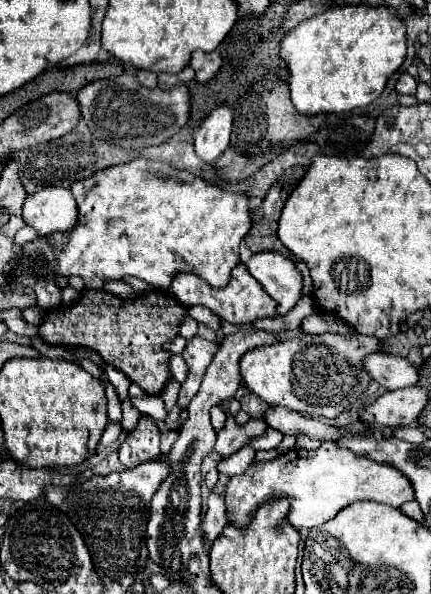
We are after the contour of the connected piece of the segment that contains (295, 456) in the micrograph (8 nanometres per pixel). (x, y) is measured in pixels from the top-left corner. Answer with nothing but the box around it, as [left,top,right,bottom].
[223,441,415,531]

